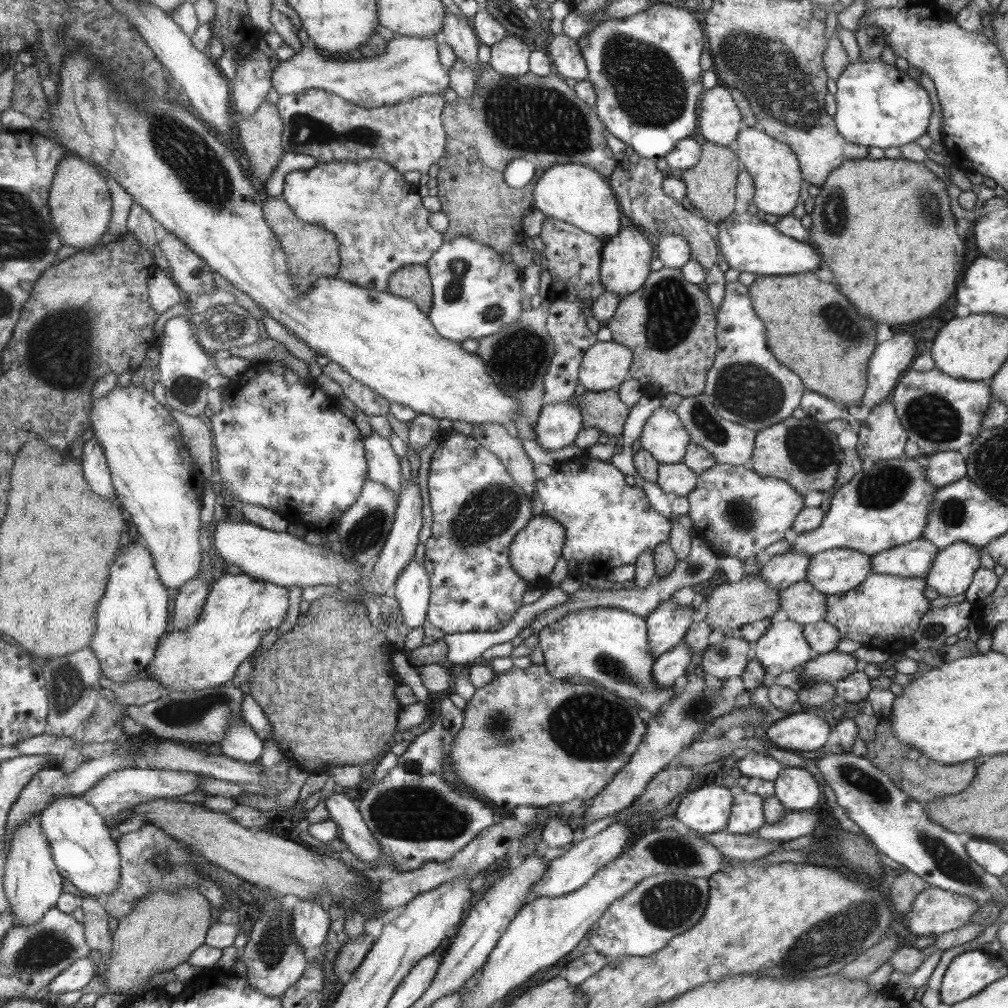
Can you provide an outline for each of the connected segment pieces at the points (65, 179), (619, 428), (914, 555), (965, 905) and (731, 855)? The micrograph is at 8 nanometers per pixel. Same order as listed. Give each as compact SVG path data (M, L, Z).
M67 155L58 166L50 191L54 223L64 244L78 250L93 248L95 242L99 242L101 236L107 232L107 226L112 221L113 194L105 175L94 163L79 155Z
M615 389L603 392L586 391L579 397L574 396L573 402L569 404L580 408L585 426L596 428L610 437L623 433L629 408L625 407Z
M920 538L870 557L870 572L924 578L937 551L929 541Z
M926 886L907 915L909 937L949 933L968 925L978 909L977 902L967 896Z
M722 831L715 834L698 835L698 837L711 843L726 859L739 860L744 863L763 858L782 845L779 841L763 840L753 834L727 834Z

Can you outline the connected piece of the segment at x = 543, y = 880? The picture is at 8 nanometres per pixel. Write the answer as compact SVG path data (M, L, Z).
M611 823L595 835L572 845L562 856L550 860L545 867L547 872L543 872L539 881L533 885L526 898L526 903L541 897L547 899L564 897L566 894L581 889L606 862L615 860L621 854L625 848L627 834L629 831L626 823Z

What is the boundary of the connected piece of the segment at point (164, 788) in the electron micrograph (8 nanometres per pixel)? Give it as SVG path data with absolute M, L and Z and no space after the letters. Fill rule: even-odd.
M127 767L114 770L101 777L91 788L88 788L82 797L87 799L101 816L119 816L123 810L131 810L134 806L155 800L157 798L169 799L194 791L198 787L201 774L194 772L183 772L181 770L155 770L142 767Z

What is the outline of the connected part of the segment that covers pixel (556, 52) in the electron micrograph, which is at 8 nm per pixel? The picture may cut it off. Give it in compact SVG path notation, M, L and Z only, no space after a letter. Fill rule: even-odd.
M563 33L553 35L551 40L546 41L544 50L561 76L573 78L576 82L586 78L585 62L575 39L569 38Z

